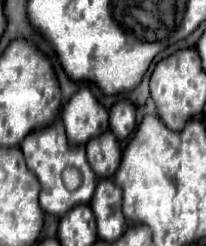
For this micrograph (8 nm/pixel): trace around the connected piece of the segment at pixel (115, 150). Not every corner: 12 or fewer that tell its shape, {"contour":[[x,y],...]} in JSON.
{"contour":[[112,132],[86,144],[98,180],[114,178],[122,148]]}

